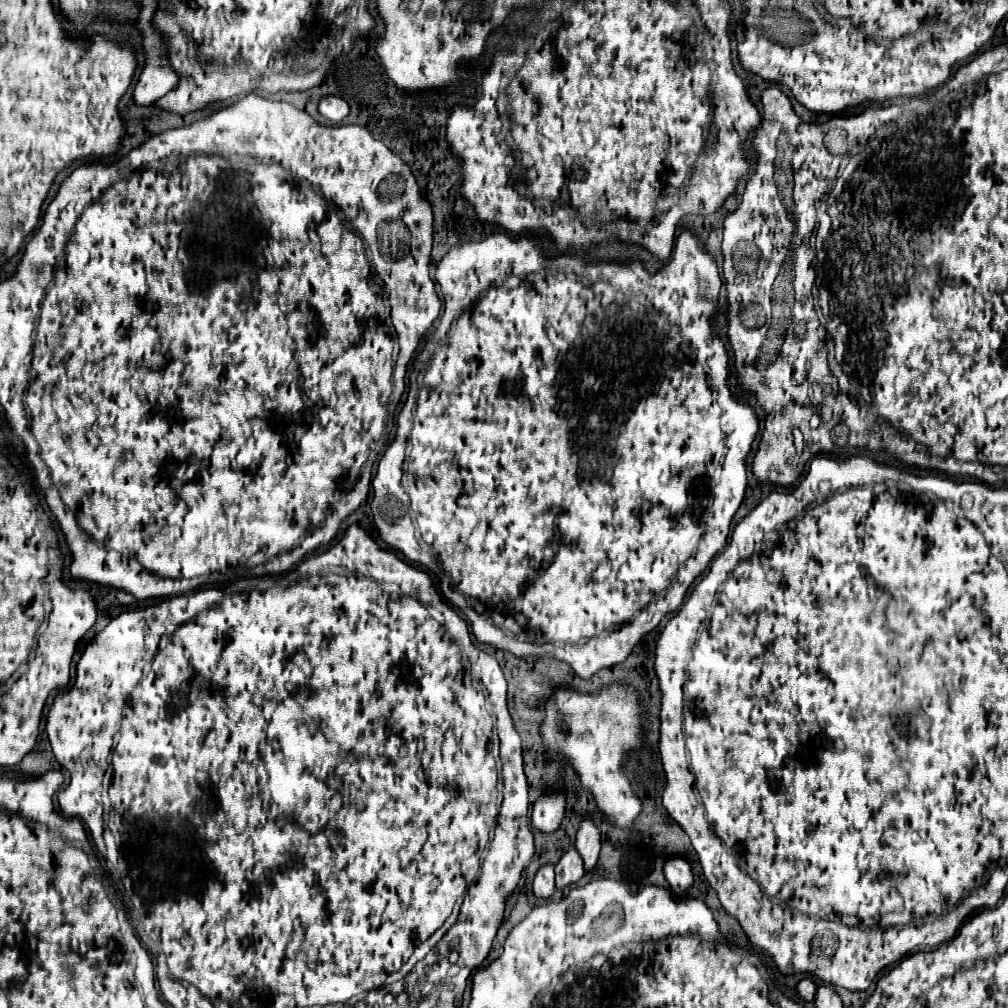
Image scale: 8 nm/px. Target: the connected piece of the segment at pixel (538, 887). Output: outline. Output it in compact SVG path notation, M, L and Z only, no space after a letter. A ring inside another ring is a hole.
M545 865L537 871L535 879L533 879L533 893L537 899L549 899L555 893L555 873L553 873L553 865Z

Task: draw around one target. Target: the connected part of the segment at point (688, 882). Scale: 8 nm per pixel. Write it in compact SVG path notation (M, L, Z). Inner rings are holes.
M683 855L669 857L663 871L665 871L665 879L671 885L671 891L679 897L687 895L689 887L693 885L693 871L691 865L685 861L685 857Z

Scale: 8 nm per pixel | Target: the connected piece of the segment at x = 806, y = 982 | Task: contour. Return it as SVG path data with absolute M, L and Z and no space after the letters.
M801 979L799 983L797 983L797 993L799 993L799 997L803 999L803 1001L813 1001L813 997L815 997L815 983L811 981L811 979Z

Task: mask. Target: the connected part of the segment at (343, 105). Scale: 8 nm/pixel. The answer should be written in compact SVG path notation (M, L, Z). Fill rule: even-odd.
M327 95L319 103L319 113L321 113L323 119L327 119L331 123L339 123L339 121L343 121L349 115L349 105L341 97Z

